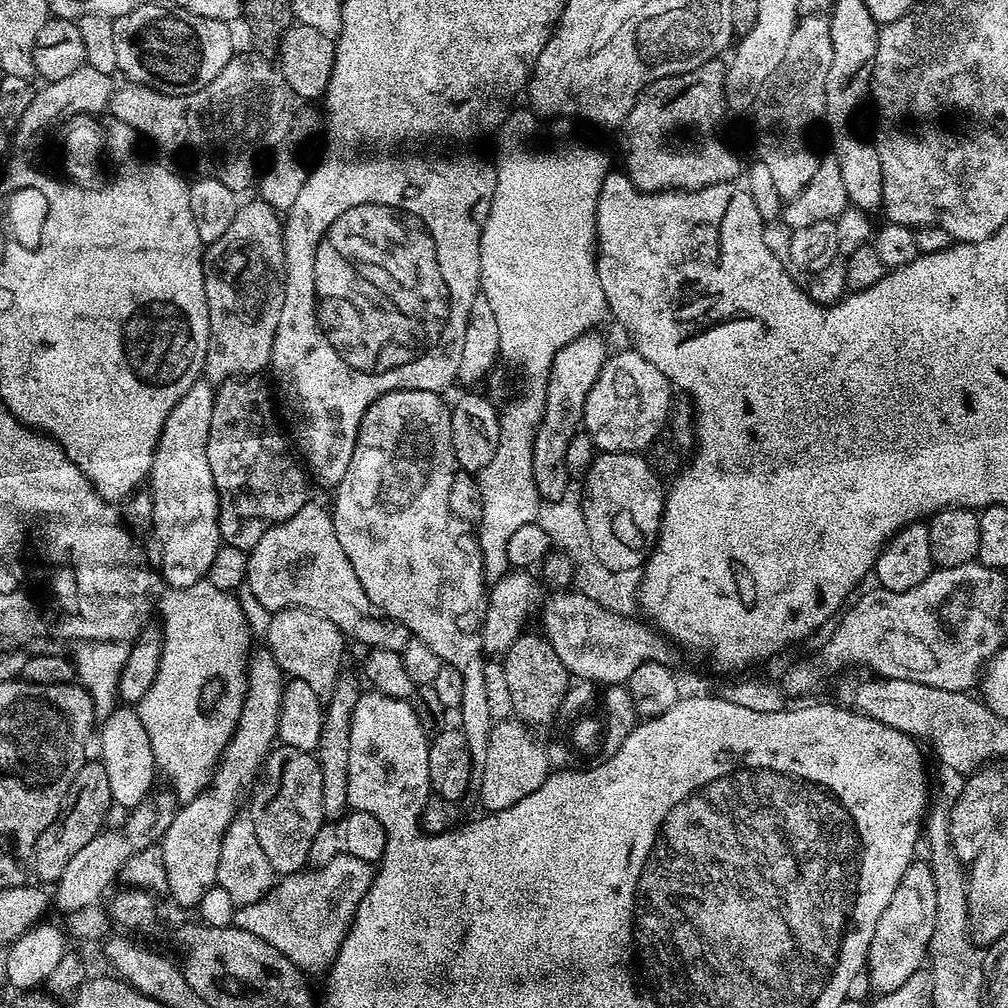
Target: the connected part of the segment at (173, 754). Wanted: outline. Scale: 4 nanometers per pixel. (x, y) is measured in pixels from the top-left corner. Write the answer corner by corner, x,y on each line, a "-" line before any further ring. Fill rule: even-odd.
211,582
194,584
173,591
171,595
168,609
164,612
160,669
151,691
140,699
138,711
152,740
157,769
166,779
172,780
177,792
175,795
187,802
211,784
224,747
236,732
236,723
240,720
244,698
248,694
248,620
239,602
232,597
235,595

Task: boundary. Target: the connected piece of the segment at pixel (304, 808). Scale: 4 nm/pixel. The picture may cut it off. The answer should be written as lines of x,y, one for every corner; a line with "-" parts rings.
280,746
271,753
271,763
280,764
280,785
272,796
272,801
264,808
260,817
255,817
256,837
266,854
273,871
278,874
299,872
309,863
311,847
318,832
325,827
326,821
322,810
322,770
319,759
312,752
303,752
297,748

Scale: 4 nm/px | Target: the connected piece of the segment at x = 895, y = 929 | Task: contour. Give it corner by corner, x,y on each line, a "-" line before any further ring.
913,862
906,874
902,874
902,882
898,882
898,890
894,890
894,898
890,898
890,906
886,906
880,916
876,933
870,942
866,976
868,972
868,980
876,994
898,990
917,975
920,963
925,963
935,926
935,894
931,863

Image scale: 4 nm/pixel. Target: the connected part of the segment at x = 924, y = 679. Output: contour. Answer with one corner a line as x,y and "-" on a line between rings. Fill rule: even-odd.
973,562
954,566
953,568
936,568
918,586
901,592
888,592
879,586
873,587
873,592
868,592
844,617
840,625
828,636
824,649
820,652
820,664
828,672
840,672
843,668
852,668
857,664
860,668
869,668
871,675
885,680
905,680
906,682
918,682
926,686
934,686
942,690
954,690
955,692
968,692
972,687
977,687
978,677
983,673
987,663
1001,651
1000,643
1004,640
1004,632
1000,629
1000,615
1004,612
1004,580
999,571
988,568
985,564

